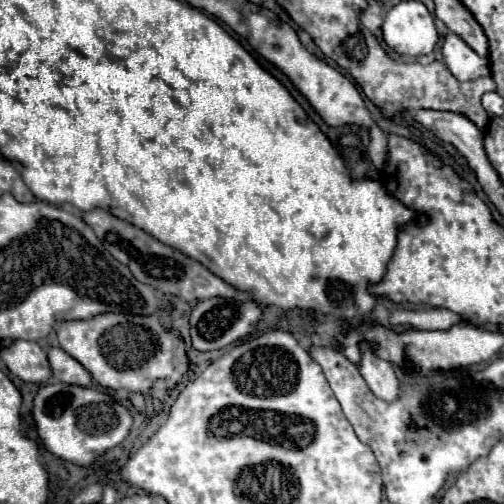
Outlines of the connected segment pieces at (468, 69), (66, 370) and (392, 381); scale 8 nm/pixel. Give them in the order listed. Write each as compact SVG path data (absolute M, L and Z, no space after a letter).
M453 32L445 36L443 44L443 60L449 72L459 80L475 80L479 76L489 76L491 66L489 58L481 58L473 48L465 44L465 40Z
M49 348L47 352L53 376L61 380L63 384L77 384L77 386L91 386L91 374L73 360L65 350L61 348Z
M361 342L359 348L361 348L361 360L357 362L357 370L365 378L371 392L381 400L387 400L387 402L395 400L399 394L399 378L393 364L379 358L373 352L371 342Z

